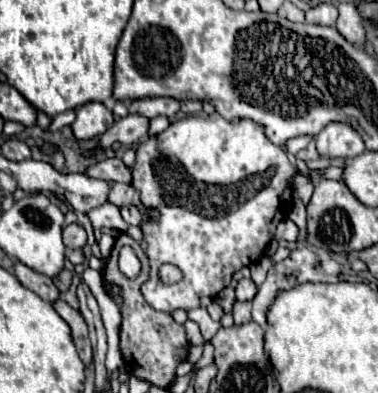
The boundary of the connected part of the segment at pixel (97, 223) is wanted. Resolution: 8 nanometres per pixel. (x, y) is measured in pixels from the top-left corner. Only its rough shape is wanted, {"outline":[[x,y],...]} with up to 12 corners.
{"outline":[[112,203],[88,213],[94,231],[114,227],[126,231],[128,223]]}

